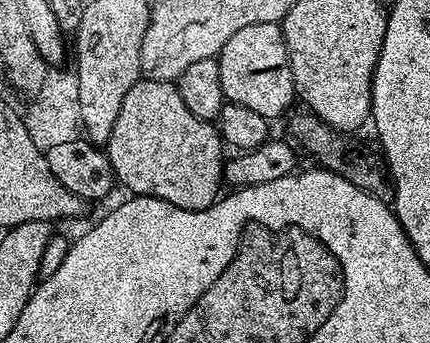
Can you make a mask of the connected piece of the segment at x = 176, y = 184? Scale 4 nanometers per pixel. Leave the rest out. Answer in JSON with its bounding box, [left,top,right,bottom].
[106,78,226,212]

